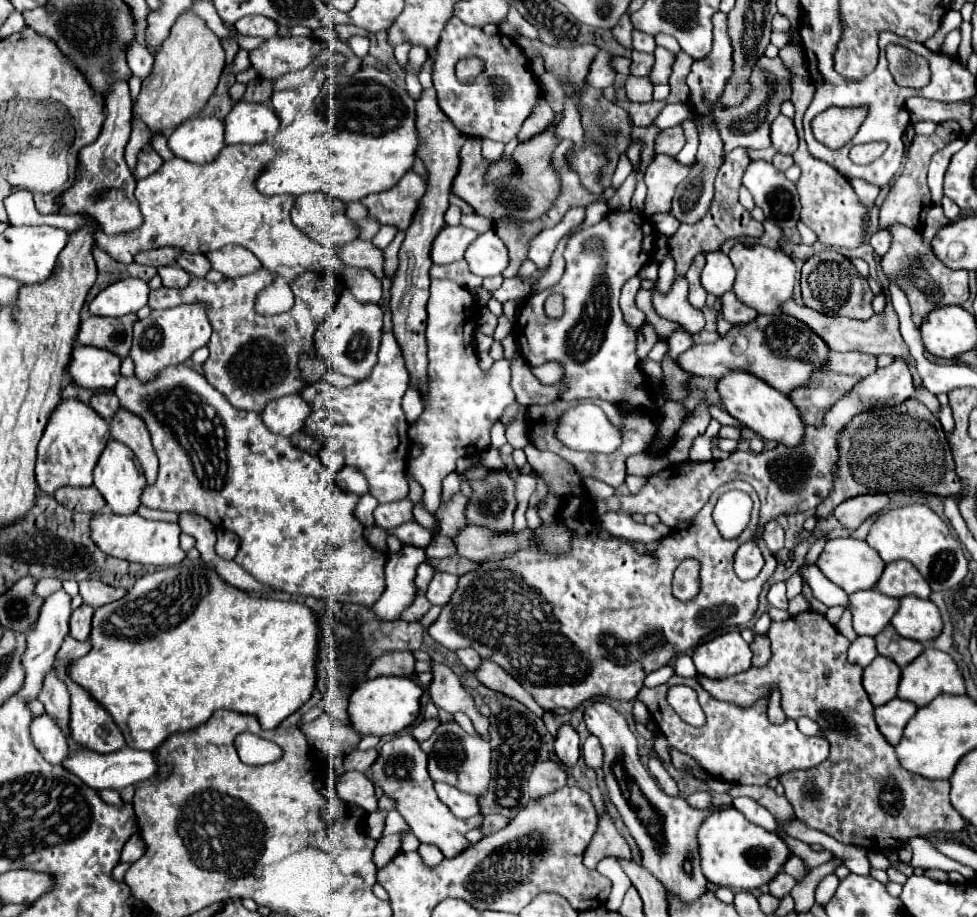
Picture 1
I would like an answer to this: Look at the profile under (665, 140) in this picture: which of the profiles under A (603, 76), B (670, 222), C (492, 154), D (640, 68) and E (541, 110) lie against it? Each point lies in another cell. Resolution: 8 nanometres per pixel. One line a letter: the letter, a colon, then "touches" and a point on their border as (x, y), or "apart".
A: apart
B: apart
C: apart
D: apart
E: apart

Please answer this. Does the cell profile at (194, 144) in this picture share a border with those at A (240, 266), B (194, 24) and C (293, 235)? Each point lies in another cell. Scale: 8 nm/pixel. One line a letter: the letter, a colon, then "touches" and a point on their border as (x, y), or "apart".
A: apart
B: touches (182, 122)
C: touches (200, 163)

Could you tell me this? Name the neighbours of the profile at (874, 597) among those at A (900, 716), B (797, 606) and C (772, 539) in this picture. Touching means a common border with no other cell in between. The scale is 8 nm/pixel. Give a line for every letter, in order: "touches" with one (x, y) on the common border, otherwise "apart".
A: apart
B: apart
C: apart

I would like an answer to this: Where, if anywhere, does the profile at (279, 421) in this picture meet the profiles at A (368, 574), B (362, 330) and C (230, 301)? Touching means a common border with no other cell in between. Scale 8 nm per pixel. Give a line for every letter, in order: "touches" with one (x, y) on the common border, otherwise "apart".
A: touches (270, 429)
B: apart
C: touches (277, 398)

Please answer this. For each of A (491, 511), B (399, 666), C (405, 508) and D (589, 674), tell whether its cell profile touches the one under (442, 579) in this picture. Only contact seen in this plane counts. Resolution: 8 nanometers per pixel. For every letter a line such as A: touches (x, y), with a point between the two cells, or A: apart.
A: apart
B: apart
C: apart
D: touches (453, 592)

